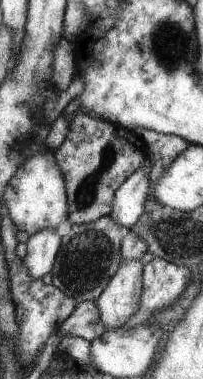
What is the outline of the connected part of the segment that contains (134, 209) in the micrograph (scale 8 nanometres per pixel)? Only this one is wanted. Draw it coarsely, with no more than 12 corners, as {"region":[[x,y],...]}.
{"region":[[149,155],[115,192],[109,216],[125,229],[145,212],[154,182]]}

